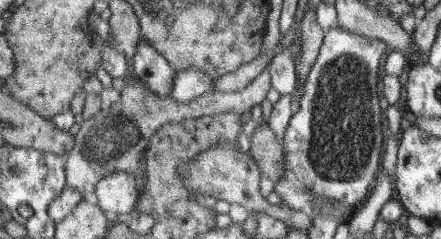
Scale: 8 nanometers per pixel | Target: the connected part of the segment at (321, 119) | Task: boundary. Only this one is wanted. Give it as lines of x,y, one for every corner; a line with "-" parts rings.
338,25
324,37
319,57
308,75
301,107
293,113
284,136
285,176
274,191
283,206
299,212
309,211
315,201
335,199
347,207
361,206
372,195
381,167
383,151
383,109
379,105
379,67
387,42

